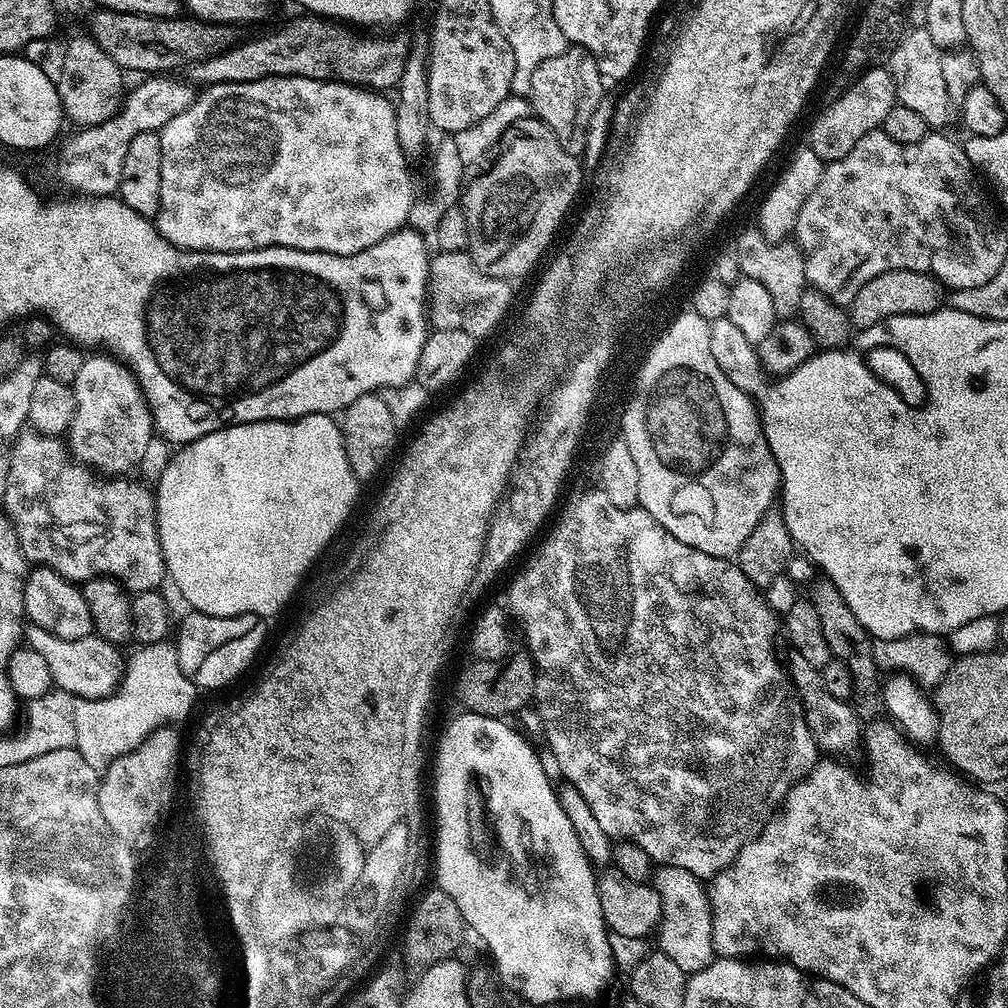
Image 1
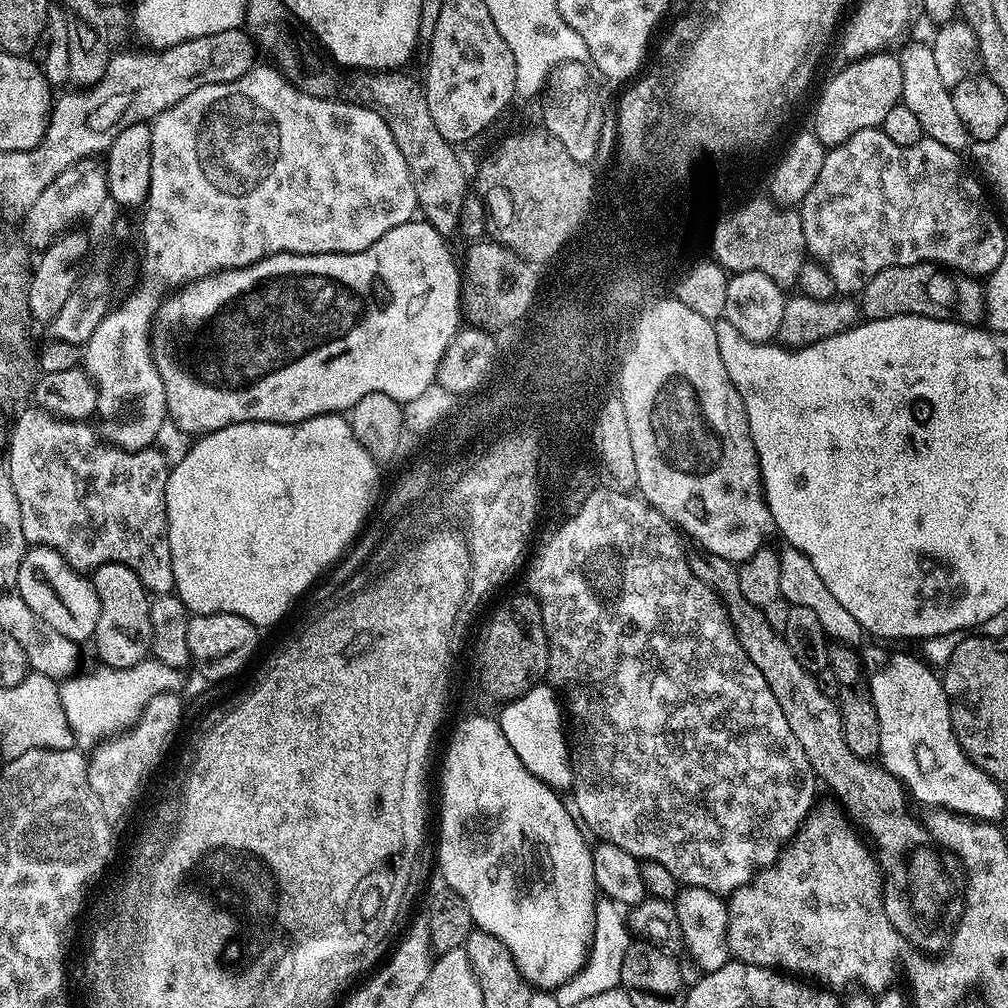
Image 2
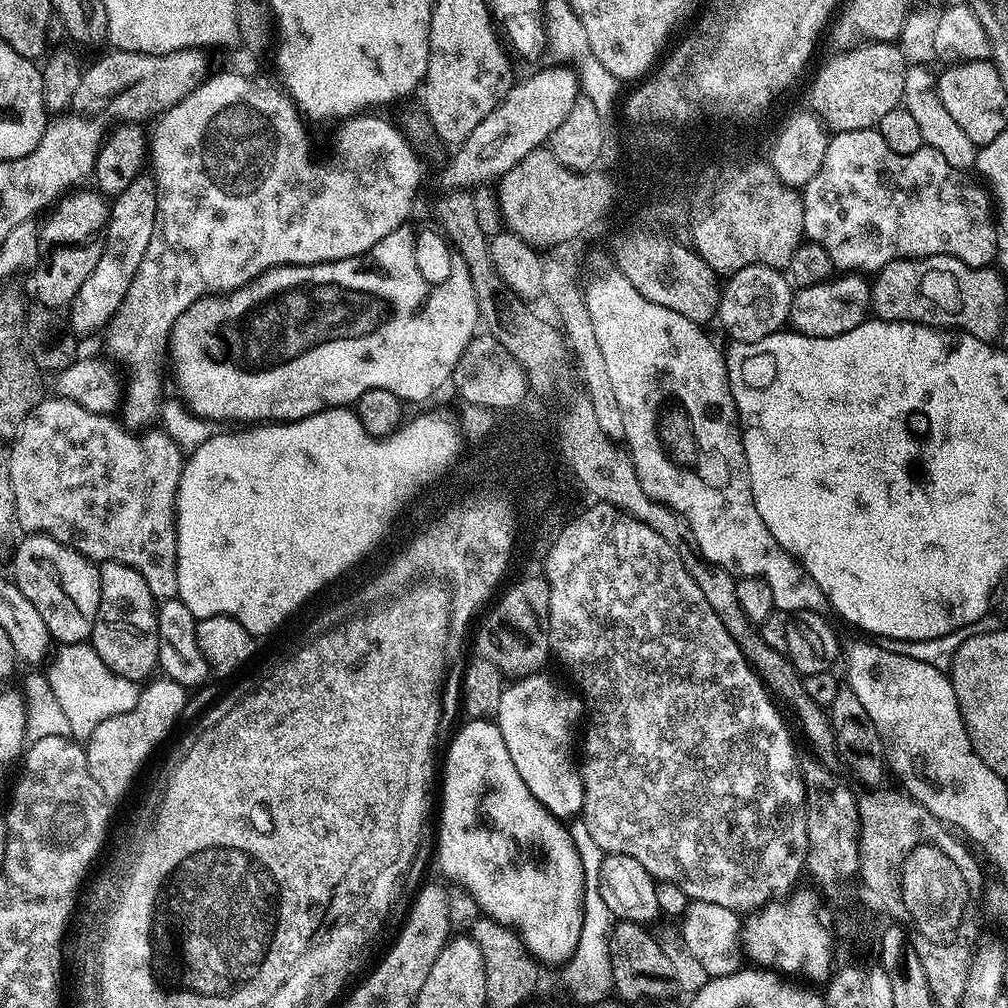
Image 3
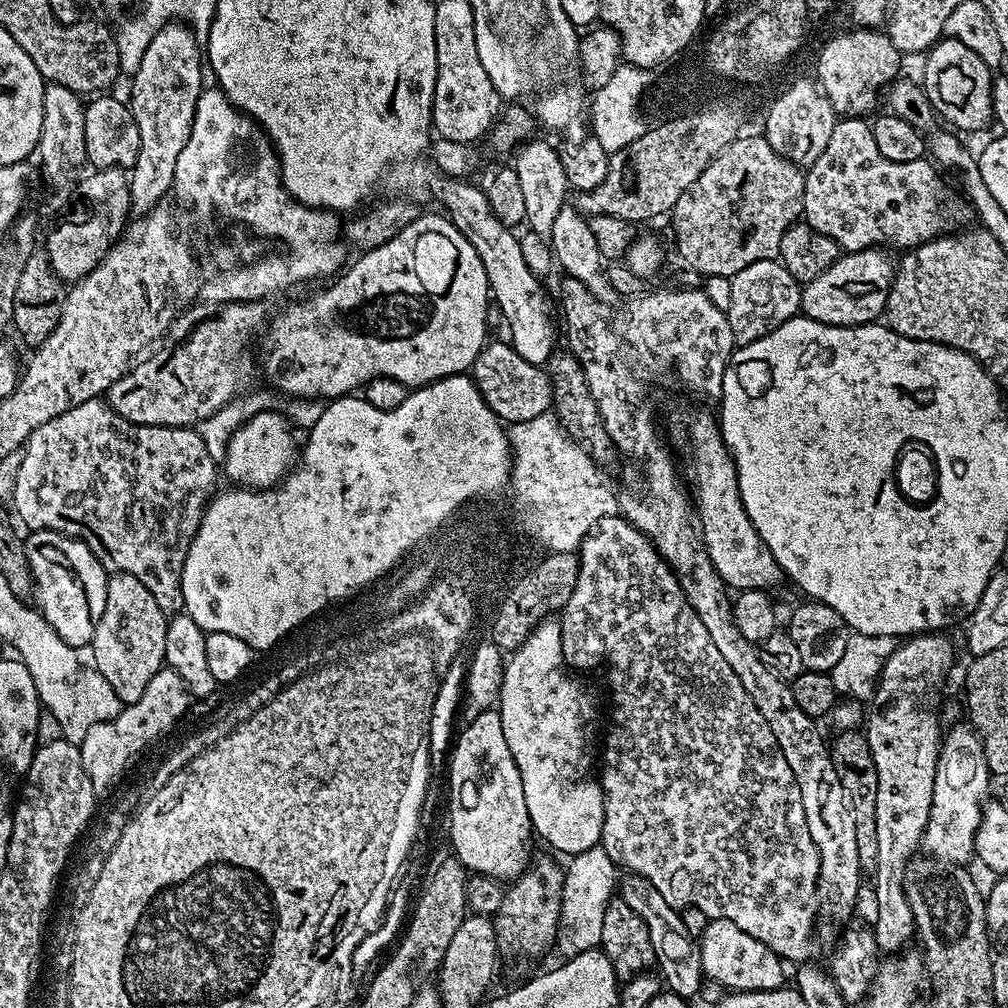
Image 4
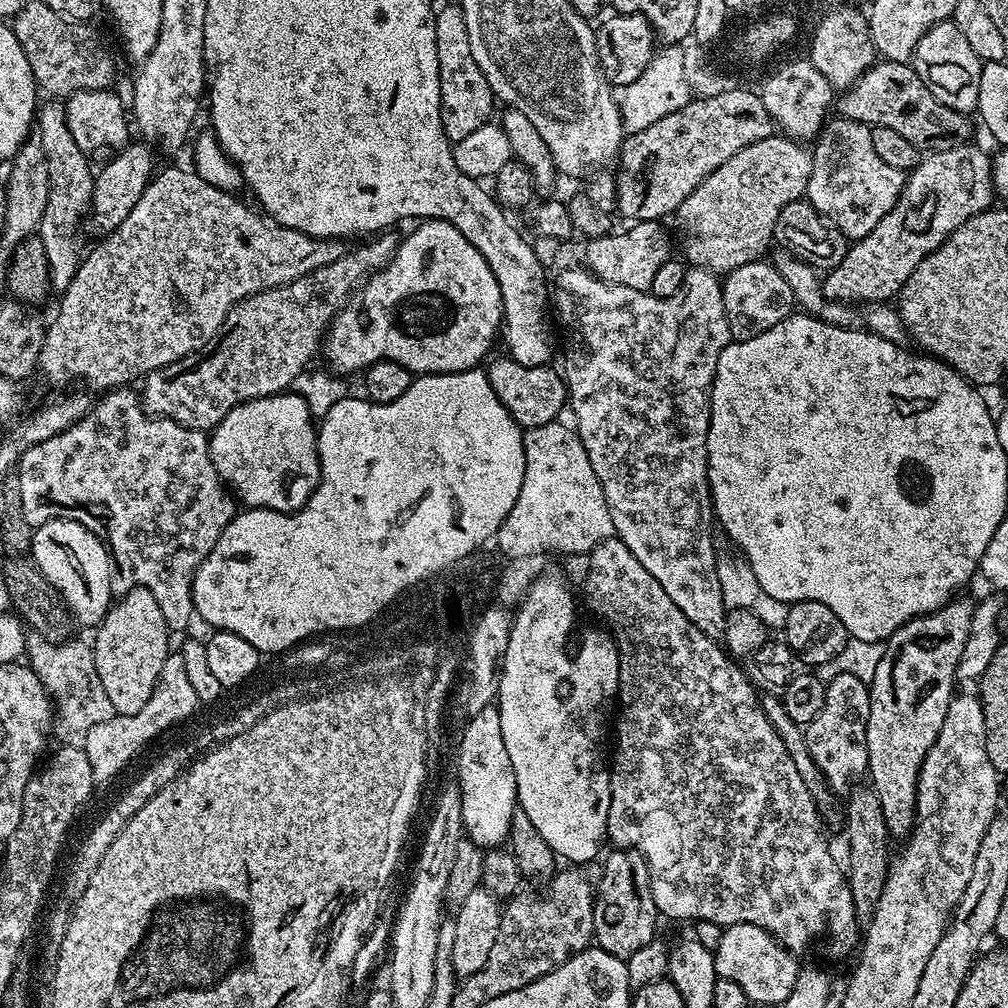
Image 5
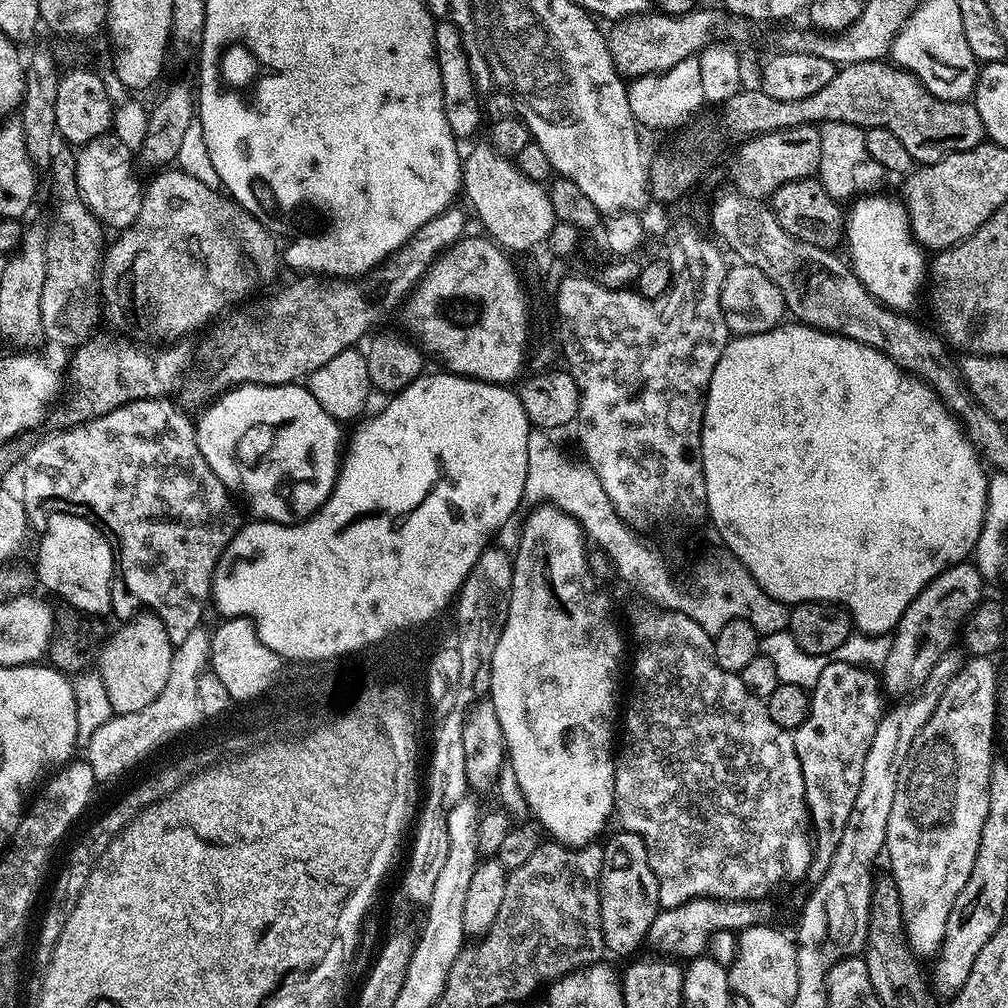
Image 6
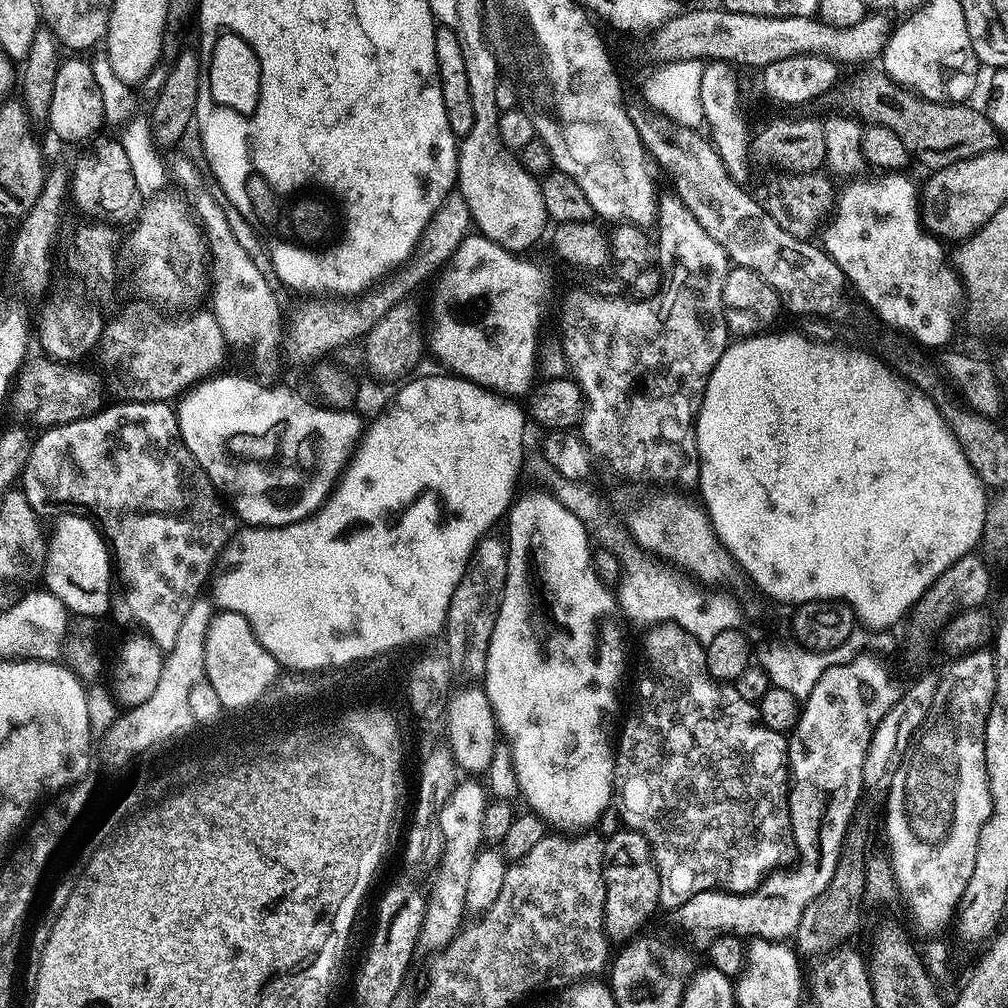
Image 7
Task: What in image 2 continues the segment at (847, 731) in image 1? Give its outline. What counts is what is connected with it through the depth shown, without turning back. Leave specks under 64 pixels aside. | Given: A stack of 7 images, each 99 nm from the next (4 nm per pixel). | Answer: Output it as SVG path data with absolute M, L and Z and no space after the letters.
M696 546L693 549L688 552L690 570L694 570L694 574L698 578L702 578L702 582L706 582L706 586L710 586L710 590L714 590L716 597L723 602L730 622L736 630L736 637L742 650L746 650L750 662L754 662L754 666L758 666L762 678L766 678L766 686L770 686L774 698L778 698L778 706L782 706L782 714L786 714L786 722L790 722L790 730L794 730L794 738L798 738L798 746L802 746L817 781L823 787L825 784L837 796L835 799L842 805L843 811L855 821L859 831L870 841L876 862L883 873L884 909L894 930L898 930L898 934L902 934L902 938L921 954L943 953L944 949L951 944L952 933L955 932L956 924L964 912L964 890L966 887L964 865L949 848L943 848L937 844L931 827L925 821L923 824L908 809L910 800L900 780L894 778L879 763L854 754L854 750L850 750L850 746L846 746L846 738L842 734L840 707L836 705L835 700L826 698L826 694L822 694L822 690L818 690L815 675L808 672L802 666L802 662L798 662L798 658L794 658L794 650L790 650L783 635L776 632L770 626L770 622L766 622L764 610L746 602L746 598L742 598L742 589L738 586L737 565L731 564L726 558L718 558L718 554L710 554L705 548Z

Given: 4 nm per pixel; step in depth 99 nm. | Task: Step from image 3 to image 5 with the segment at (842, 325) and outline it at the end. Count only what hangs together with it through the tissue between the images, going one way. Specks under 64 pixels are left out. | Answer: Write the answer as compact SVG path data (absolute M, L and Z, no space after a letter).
M972 142L959 144L950 150L925 155L919 166L907 173L896 205L880 219L874 230L870 230L870 234L855 241L846 258L823 277L823 292L829 301L845 305L891 301L910 274L914 274L922 258L938 250L962 222L993 207L994 160L974 145Z

